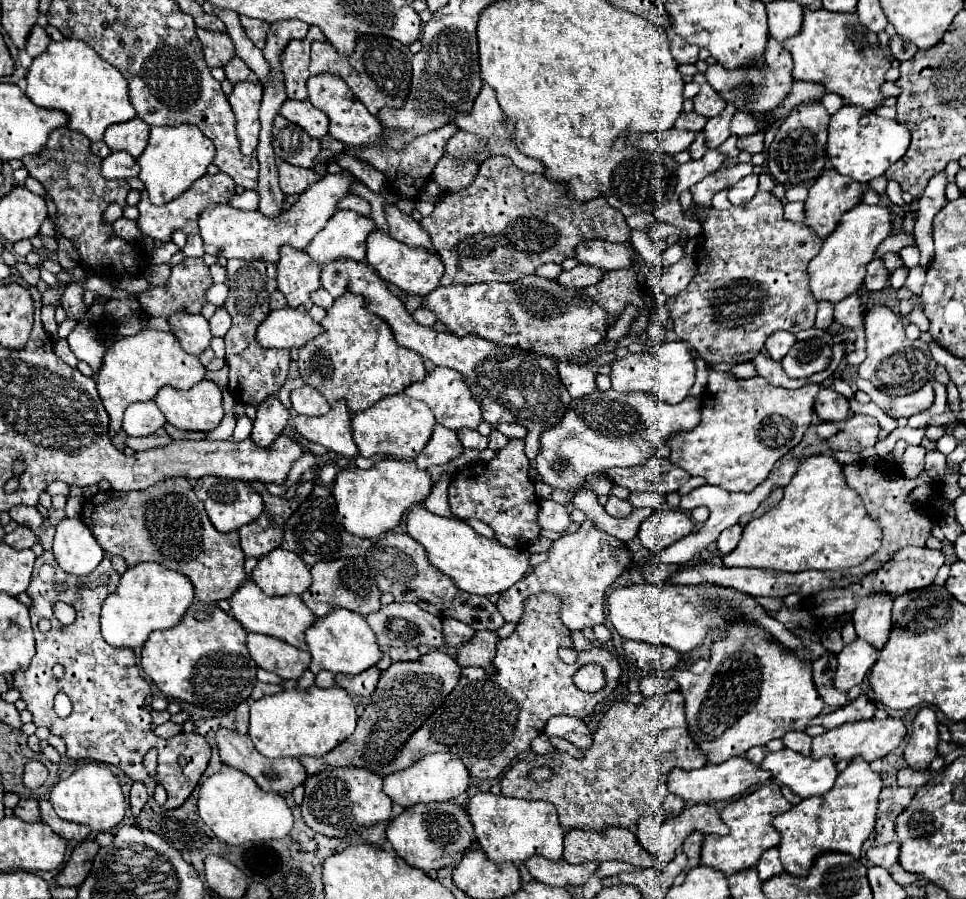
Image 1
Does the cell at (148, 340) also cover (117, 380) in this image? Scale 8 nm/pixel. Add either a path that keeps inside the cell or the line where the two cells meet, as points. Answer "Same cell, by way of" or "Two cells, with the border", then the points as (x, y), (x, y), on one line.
Same cell, by way of (133, 376)

